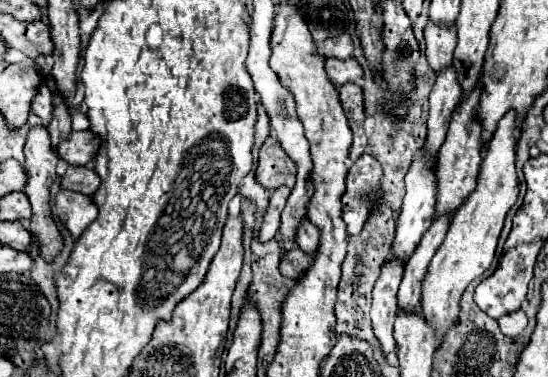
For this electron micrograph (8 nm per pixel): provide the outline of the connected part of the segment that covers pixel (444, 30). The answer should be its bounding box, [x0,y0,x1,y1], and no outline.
[424,22,456,72]

